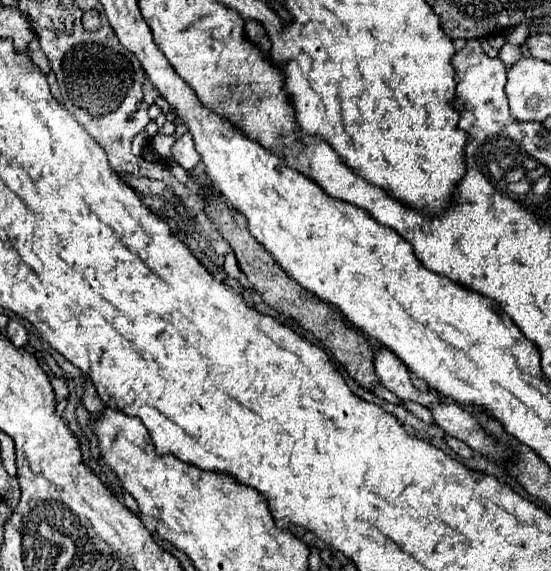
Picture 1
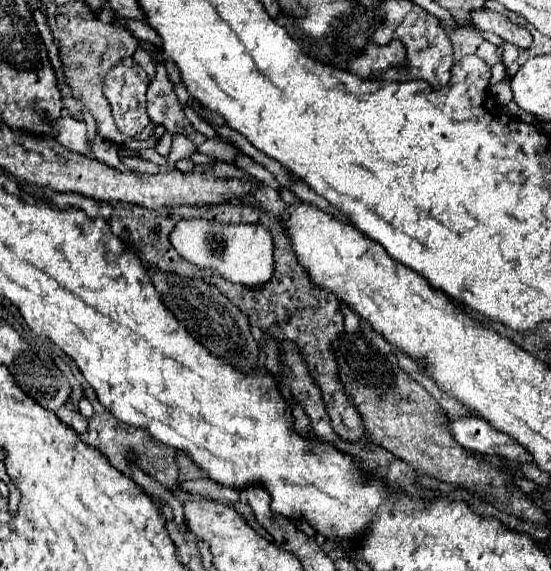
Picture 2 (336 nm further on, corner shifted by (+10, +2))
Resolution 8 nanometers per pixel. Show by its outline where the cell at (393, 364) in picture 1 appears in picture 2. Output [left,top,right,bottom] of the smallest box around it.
[446,416,530,462]

